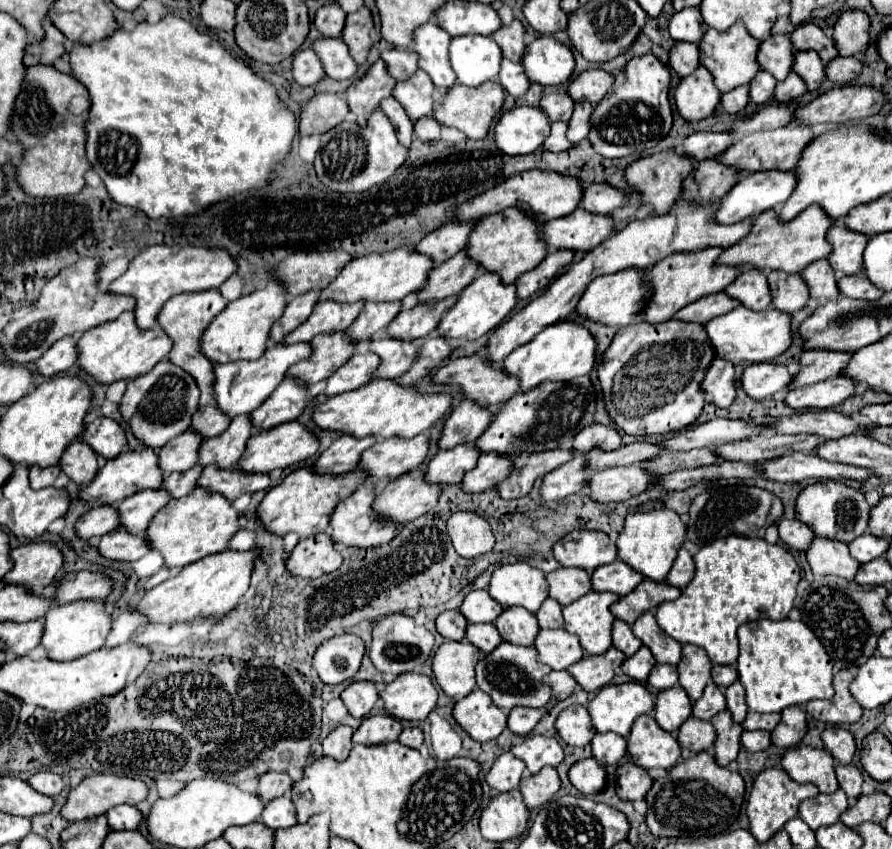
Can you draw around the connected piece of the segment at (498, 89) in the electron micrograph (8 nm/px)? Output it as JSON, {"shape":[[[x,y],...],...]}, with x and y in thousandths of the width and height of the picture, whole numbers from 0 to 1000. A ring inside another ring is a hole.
{"shape":[[[547,95],[538,102],[522,102],[522,100],[511,100],[502,107],[498,121],[493,128],[487,131],[487,138],[491,145],[498,150],[511,150],[518,157],[522,157],[527,164],[543,164],[556,140],[556,135],[563,131],[565,124],[565,102],[558,95]]]}

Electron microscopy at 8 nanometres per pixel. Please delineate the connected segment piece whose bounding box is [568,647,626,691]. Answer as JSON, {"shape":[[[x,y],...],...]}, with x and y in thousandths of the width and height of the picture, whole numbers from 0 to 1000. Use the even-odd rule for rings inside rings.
{"shape":[[[684,762],[675,771],[661,771],[650,776],[637,790],[655,814],[670,814],[686,802],[686,797],[691,795],[691,788],[700,781],[700,776],[702,774],[695,764]]]}

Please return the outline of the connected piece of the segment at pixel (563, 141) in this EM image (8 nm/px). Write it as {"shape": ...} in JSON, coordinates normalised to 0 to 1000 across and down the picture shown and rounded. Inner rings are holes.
{"shape":[[[619,145],[619,157],[610,166],[610,176],[628,180],[628,178],[643,173],[643,168],[639,168],[637,161],[635,161],[635,152],[637,152],[637,145]]]}

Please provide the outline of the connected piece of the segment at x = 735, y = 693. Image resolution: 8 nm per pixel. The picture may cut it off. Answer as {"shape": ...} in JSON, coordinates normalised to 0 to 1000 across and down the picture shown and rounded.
{"shape":[[[830,802],[821,804],[818,809],[812,812],[814,826],[816,826],[816,837],[821,837],[821,847],[825,847],[825,852],[834,852],[836,840],[839,840],[839,830],[836,830],[836,816]]]}

